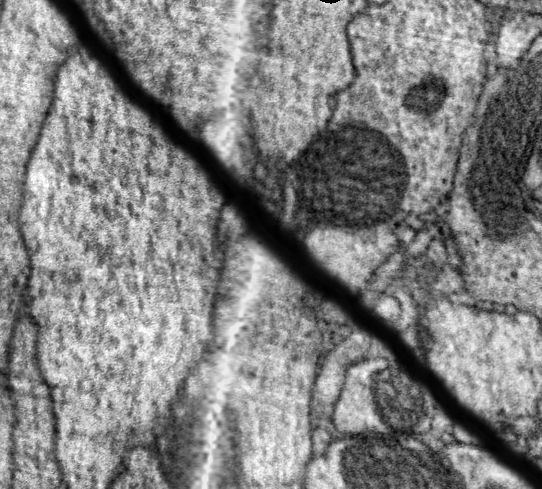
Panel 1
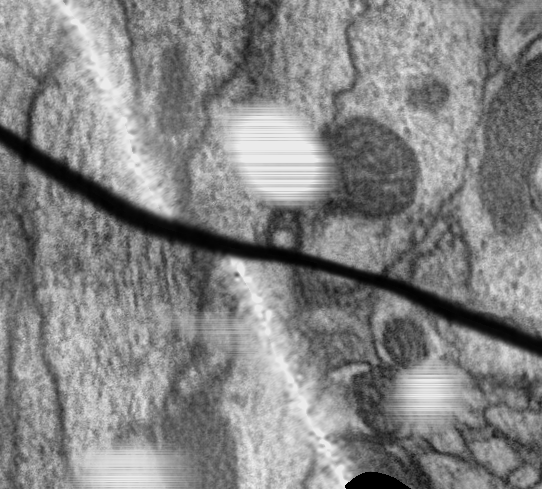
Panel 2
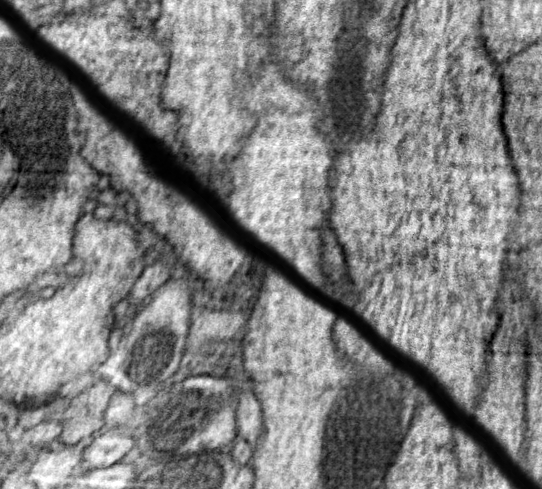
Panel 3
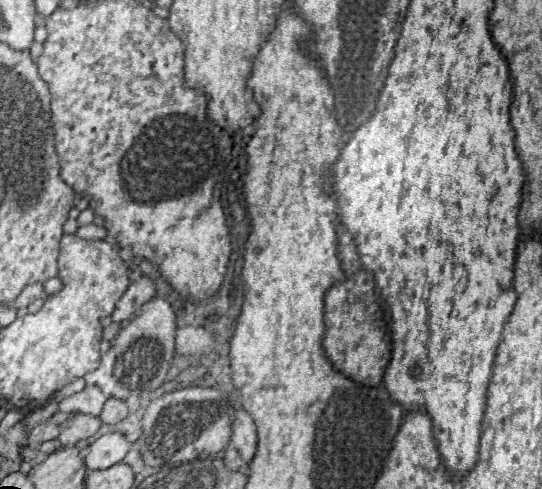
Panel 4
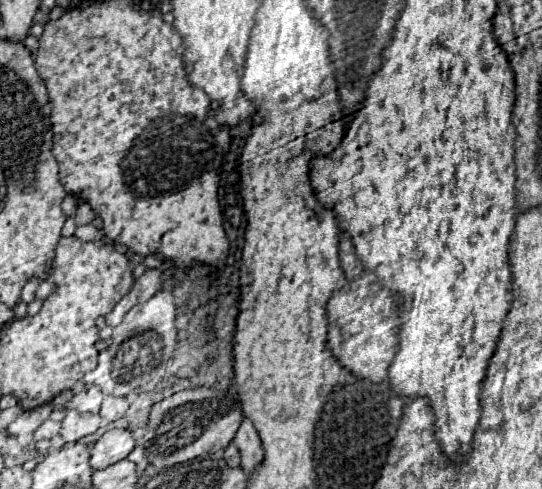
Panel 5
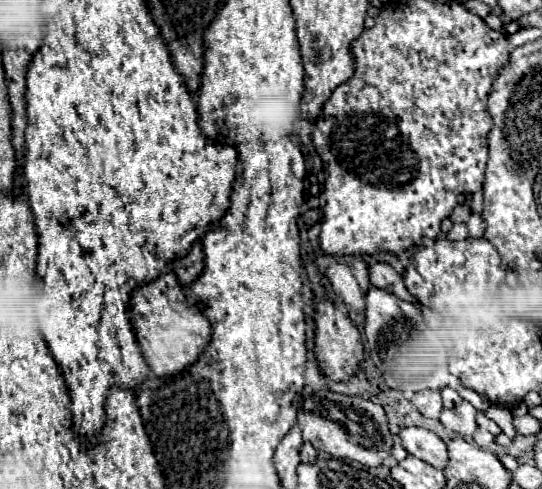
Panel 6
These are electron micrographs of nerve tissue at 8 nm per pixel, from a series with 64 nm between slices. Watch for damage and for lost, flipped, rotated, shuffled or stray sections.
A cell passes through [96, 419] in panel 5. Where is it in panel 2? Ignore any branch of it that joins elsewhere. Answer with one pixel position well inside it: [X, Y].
[462, 413]

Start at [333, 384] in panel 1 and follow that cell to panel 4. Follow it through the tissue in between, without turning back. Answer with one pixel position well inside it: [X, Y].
[244, 438]

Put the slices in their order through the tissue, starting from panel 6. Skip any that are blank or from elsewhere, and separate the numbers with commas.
6, 5, 4, 3, 2, 1

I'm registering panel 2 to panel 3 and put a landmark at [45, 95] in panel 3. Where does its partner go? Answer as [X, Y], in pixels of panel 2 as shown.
[506, 113]

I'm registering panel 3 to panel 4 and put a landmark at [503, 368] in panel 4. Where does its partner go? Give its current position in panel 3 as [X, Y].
[484, 389]

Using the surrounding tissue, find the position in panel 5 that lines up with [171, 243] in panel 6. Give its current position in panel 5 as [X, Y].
[370, 243]

